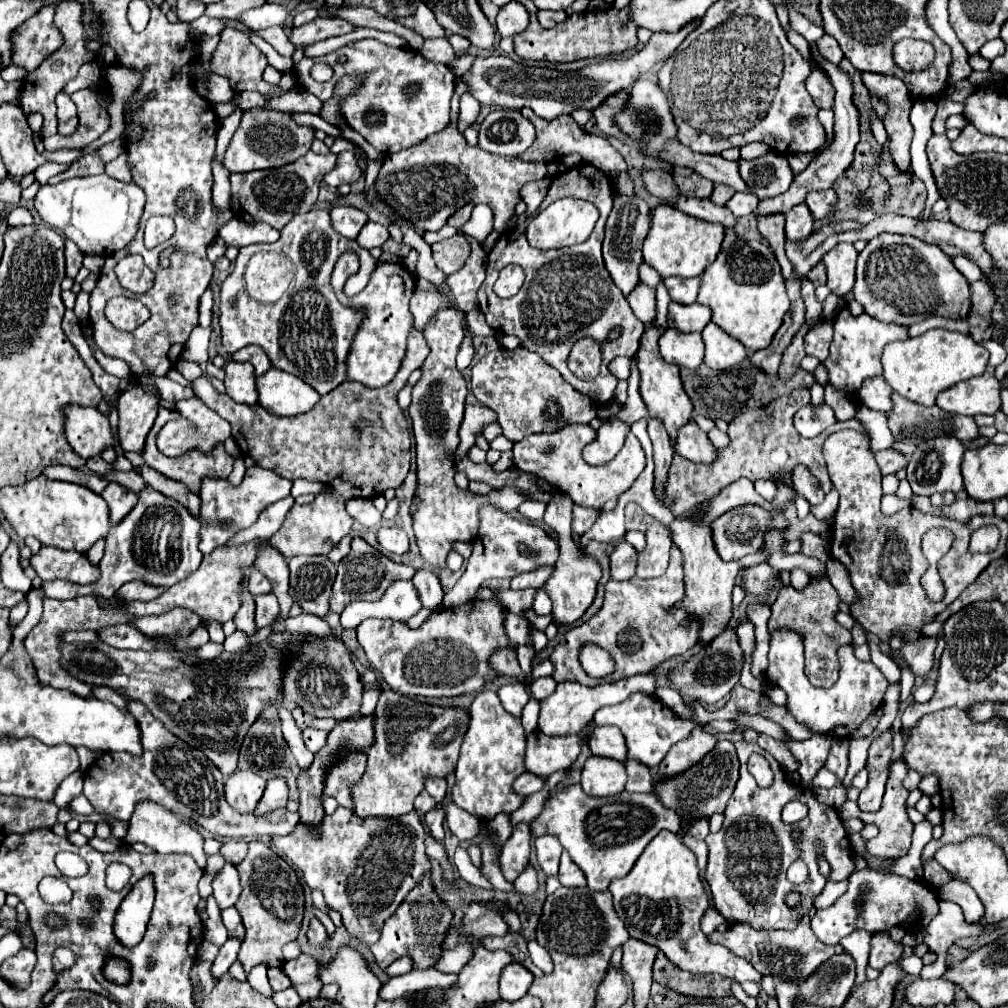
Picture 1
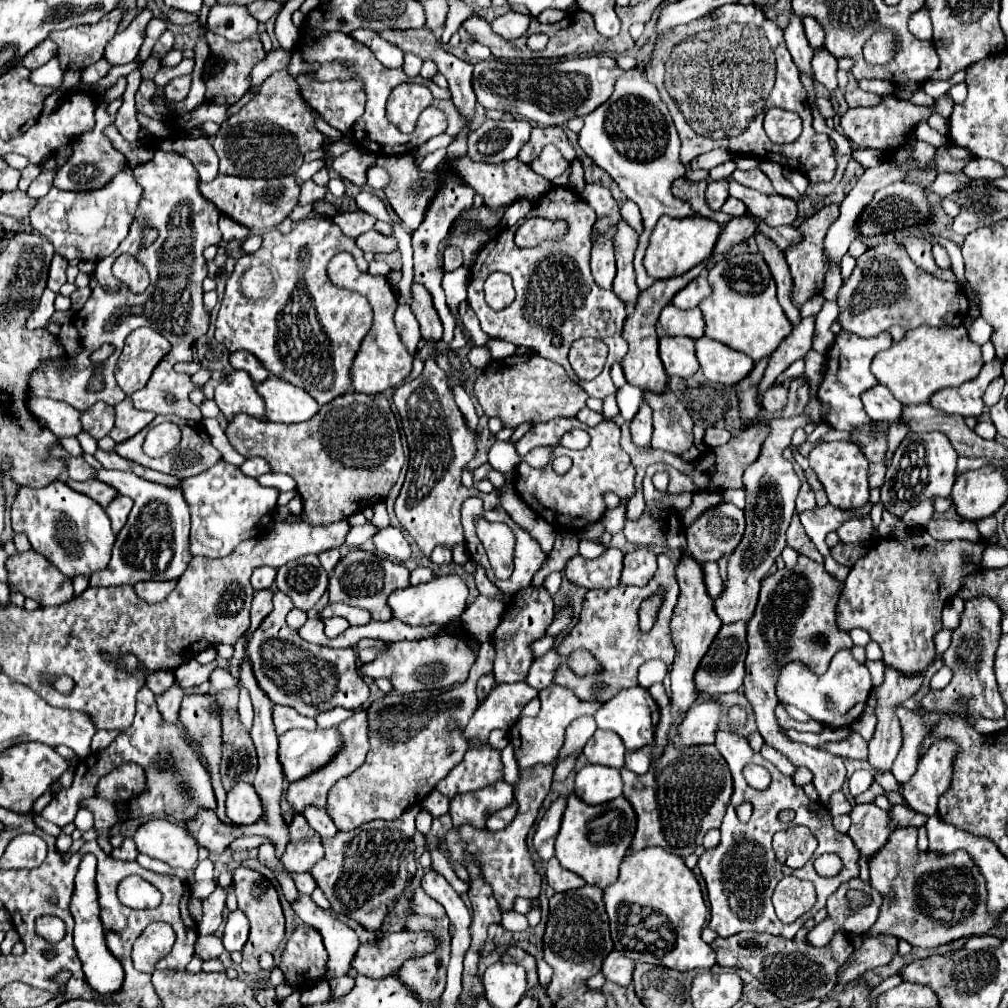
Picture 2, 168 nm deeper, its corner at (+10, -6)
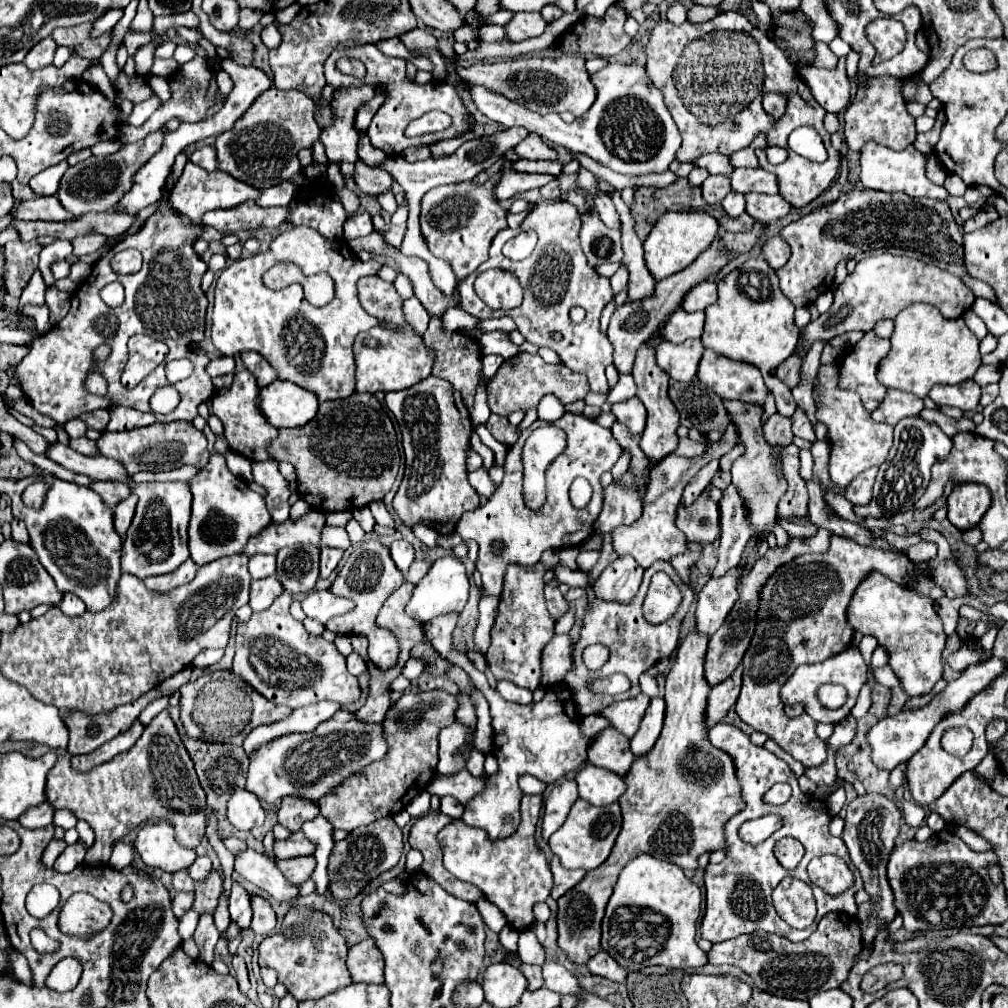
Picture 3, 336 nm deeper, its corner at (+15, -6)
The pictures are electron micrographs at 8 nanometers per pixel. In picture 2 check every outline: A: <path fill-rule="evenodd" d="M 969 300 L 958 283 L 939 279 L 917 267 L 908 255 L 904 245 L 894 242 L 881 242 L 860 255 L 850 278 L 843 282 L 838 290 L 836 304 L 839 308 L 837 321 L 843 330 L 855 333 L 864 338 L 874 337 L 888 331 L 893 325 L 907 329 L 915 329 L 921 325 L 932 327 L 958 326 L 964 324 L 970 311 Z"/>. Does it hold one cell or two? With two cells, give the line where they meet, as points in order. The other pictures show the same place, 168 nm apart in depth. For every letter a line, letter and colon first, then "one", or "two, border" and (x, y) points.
A: one

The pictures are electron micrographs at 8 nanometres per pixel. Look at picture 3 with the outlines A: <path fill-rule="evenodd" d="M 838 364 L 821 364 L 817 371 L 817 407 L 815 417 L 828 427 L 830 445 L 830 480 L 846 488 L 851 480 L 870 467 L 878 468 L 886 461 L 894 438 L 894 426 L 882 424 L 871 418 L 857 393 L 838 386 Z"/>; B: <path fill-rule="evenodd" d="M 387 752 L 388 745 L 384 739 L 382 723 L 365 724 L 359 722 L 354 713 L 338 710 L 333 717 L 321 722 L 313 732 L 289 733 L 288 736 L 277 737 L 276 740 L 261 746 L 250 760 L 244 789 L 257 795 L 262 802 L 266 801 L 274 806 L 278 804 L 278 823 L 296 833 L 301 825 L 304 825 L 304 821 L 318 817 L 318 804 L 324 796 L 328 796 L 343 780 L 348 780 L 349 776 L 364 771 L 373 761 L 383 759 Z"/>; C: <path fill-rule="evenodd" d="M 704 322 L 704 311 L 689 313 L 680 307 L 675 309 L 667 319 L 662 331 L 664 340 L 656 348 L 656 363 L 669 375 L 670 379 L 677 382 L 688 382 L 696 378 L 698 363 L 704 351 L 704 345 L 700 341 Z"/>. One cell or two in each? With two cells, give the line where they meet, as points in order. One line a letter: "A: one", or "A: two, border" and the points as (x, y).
A: one
B: two, border (278, 804), (287, 795), (299, 796), (302, 799), (312, 800), (317, 804)
C: two, border (699, 338), (688, 338), (679, 343), (664, 340)

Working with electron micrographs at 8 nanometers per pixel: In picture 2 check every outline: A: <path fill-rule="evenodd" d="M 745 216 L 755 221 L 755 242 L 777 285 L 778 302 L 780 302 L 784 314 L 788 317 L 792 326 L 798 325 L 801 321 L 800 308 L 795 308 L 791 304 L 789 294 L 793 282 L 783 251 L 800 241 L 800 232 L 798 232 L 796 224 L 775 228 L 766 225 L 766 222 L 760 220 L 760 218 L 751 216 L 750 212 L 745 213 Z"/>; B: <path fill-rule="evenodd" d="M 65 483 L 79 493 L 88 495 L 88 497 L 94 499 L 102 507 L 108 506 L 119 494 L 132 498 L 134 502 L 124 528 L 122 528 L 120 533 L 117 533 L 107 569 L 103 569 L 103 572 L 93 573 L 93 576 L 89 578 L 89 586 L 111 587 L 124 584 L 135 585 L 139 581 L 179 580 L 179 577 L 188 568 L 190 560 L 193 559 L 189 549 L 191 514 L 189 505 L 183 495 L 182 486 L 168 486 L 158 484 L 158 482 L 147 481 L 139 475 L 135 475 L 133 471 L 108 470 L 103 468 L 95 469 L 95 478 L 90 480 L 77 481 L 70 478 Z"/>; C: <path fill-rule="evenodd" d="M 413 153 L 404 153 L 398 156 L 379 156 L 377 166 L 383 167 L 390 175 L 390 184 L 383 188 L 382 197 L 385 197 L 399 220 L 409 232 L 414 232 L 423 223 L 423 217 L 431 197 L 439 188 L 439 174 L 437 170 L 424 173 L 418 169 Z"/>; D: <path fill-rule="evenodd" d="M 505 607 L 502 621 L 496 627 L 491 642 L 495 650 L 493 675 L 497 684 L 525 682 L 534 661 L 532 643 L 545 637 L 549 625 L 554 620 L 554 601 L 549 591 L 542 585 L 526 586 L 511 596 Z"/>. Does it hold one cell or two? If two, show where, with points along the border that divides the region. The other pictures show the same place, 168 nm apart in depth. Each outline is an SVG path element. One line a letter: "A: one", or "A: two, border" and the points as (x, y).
A: two, border (756, 234), (759, 232), (768, 236), (782, 252)
B: two, border (95, 478), (109, 484), (119, 493)
C: one
D: one

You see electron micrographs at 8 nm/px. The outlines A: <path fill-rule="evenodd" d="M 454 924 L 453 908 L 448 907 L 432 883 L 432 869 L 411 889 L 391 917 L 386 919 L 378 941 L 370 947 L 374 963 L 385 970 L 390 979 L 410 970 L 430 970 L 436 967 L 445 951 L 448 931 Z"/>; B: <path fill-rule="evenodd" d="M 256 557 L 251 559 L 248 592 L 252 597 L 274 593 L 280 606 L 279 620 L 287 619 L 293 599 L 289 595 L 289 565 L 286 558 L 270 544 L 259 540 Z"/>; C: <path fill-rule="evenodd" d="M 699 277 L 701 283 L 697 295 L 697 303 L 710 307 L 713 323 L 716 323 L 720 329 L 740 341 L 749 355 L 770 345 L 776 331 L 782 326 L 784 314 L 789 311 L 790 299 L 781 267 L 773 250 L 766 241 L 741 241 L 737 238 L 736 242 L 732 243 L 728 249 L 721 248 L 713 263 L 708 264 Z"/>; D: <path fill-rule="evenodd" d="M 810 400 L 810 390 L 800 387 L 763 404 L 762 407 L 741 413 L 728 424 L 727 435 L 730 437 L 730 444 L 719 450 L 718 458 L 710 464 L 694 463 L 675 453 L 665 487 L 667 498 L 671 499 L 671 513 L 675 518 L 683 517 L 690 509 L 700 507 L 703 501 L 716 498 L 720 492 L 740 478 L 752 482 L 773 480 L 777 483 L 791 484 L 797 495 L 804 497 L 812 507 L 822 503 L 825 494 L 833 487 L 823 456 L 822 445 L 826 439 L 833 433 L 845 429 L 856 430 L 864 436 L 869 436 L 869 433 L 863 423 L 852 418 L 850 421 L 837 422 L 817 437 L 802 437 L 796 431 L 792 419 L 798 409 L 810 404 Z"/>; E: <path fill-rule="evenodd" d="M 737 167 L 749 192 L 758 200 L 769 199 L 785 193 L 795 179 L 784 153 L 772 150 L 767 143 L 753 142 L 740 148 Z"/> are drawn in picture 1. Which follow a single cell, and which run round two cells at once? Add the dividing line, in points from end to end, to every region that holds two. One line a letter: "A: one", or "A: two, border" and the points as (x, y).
A: two, border (413, 969), (411, 960), (407, 956), (402, 956), (394, 960), (385, 970)
B: two, border (252, 569), (257, 569), (265, 577), (273, 591)
C: one
D: two, border (791, 483), (791, 475), (794, 469), (798, 465), (802, 465), (818, 481), (824, 494)
E: two, border (771, 150), (753, 158), (740, 158)

